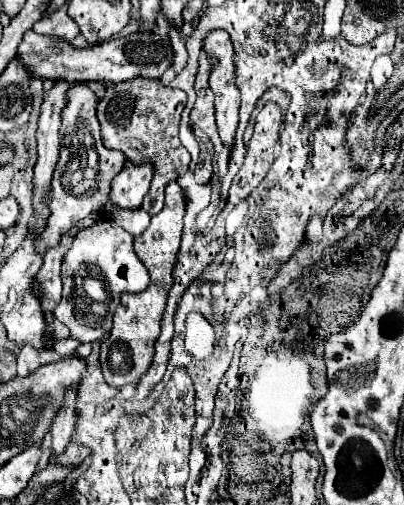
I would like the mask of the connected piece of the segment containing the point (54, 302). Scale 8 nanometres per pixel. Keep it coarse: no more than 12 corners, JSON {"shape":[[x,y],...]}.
{"shape":[[99,215],[83,219],[43,257],[37,273],[41,309],[53,311],[61,301],[63,255],[77,231],[91,227]]}

